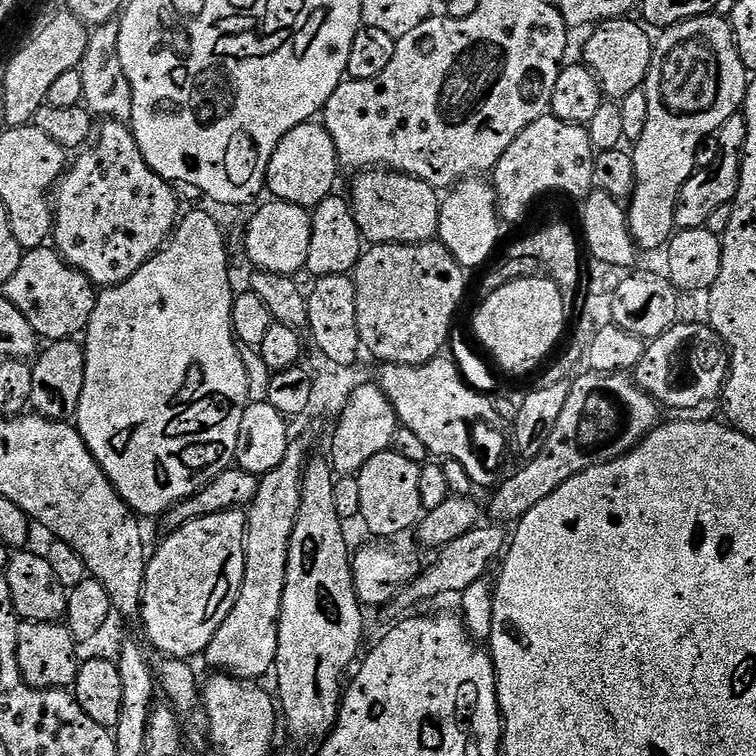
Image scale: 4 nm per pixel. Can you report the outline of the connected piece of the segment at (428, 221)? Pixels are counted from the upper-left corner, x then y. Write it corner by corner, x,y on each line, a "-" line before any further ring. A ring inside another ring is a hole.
364,170
352,184
350,203
358,222
358,230
369,245
373,244
426,244
437,239
440,230
441,197
418,176
406,176
395,170

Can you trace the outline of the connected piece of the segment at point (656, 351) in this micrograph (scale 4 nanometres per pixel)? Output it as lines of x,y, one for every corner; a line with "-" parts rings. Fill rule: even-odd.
677,322
666,334
645,347
642,362
634,370
634,379
665,409
700,408
711,400
721,399
730,371
727,344
707,323

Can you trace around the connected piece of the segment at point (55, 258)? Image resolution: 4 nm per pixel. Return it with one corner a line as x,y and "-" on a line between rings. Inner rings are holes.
55,247
29,248
21,255
18,270
14,270
14,278
6,282
2,294
34,326
37,337
45,341
71,340
79,337
90,322
90,314
94,314
97,285
92,283
86,274
72,268
56,251

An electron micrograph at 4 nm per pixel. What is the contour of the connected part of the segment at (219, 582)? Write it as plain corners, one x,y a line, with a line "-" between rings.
243,511
219,512
192,520
169,531
156,553
151,553
144,570
144,598
140,602
139,619
144,620
148,640
168,658
187,661
188,656
207,653
218,626
226,622
226,614
234,610
234,602
242,590
246,566
244,535
248,532
248,517

